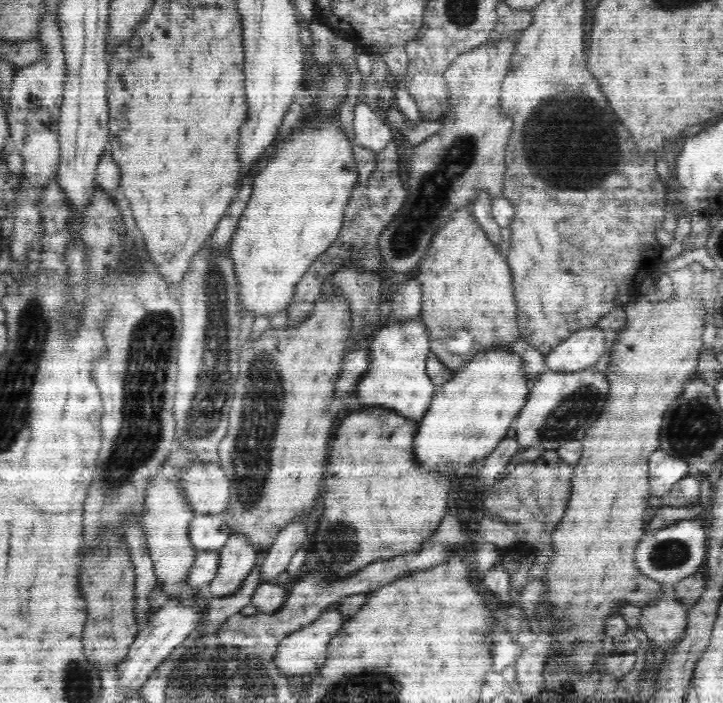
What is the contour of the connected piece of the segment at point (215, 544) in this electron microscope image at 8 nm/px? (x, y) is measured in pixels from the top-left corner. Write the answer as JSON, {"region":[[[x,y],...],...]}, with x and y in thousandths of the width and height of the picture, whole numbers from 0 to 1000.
{"region":[[[302,730],[268,733],[260,755],[266,777],[274,787],[306,781],[320,760],[320,752],[302,735]]]}

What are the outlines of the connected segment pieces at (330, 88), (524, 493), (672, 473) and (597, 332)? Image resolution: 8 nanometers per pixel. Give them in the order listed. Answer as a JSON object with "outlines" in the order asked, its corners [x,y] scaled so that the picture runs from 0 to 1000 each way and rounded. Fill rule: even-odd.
{"outlines":[[[[437,24],[432,33],[427,34],[427,41],[432,53],[432,64],[426,68],[426,83],[427,85],[433,85],[437,94],[447,94],[451,100],[454,100],[454,105],[447,115],[441,115],[437,118],[444,118],[441,122],[441,149],[436,151],[436,156],[441,156],[443,168],[437,168],[437,171],[432,171],[432,174],[426,174],[426,179],[420,179],[419,183],[414,185],[414,189],[408,191],[408,195],[398,195],[396,201],[390,202],[385,208],[385,212],[367,229],[365,239],[353,250],[353,255],[346,265],[349,269],[349,279],[346,279],[343,284],[343,293],[339,293],[337,302],[332,307],[332,316],[328,317],[326,330],[321,333],[321,344],[317,350],[317,364],[324,370],[324,387],[328,394],[328,404],[331,413],[331,422],[333,427],[333,435],[340,435],[340,441],[346,441],[346,444],[351,444],[351,447],[382,447],[382,444],[387,444],[387,441],[393,441],[396,435],[396,430],[402,431],[407,421],[407,410],[415,397],[418,395],[418,390],[423,388],[425,384],[437,373],[437,368],[456,353],[456,349],[467,339],[472,324],[474,323],[476,316],[476,296],[481,287],[484,287],[487,273],[490,267],[495,262],[495,238],[492,238],[492,228],[490,226],[490,216],[487,215],[487,209],[490,202],[481,201],[481,193],[476,189],[476,185],[472,182],[472,176],[467,174],[461,174],[459,162],[462,162],[462,156],[467,156],[473,148],[476,148],[476,141],[479,139],[481,125],[484,125],[484,110],[481,108],[481,100],[462,88],[466,84],[466,78],[463,74],[465,54],[466,47],[451,37],[445,30],[440,28]]],[[[752,640],[750,649],[739,657],[725,657],[716,660],[697,681],[690,684],[683,693],[678,694],[675,706],[664,710],[668,724],[689,731],[697,737],[714,758],[718,770],[736,777],[734,788],[740,791],[751,788],[763,791],[765,757],[775,747],[775,740],[787,717],[787,706],[791,698],[793,663],[783,660],[773,650],[770,642]]],[[[916,639],[903,643],[896,654],[899,700],[905,707],[920,706],[935,686],[952,676],[950,657],[942,651],[932,651]]],[[[826,464],[798,469],[754,505],[755,525],[791,529],[833,516],[842,501],[838,475]]]]}

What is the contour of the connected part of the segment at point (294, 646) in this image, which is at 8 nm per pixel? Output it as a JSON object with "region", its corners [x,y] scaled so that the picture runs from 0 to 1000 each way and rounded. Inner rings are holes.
{"region":[[[470,868],[445,872],[432,888],[401,900],[387,912],[379,936],[386,957],[401,962],[420,960],[440,953],[448,945],[456,908],[470,896],[476,879]]]}

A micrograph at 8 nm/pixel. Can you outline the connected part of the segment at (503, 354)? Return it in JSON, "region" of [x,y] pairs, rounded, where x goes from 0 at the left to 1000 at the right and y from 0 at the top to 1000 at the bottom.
{"region":[[[675,496],[661,502],[639,526],[611,548],[603,549],[592,589],[584,595],[573,623],[573,643],[586,666],[611,669],[611,673],[638,673],[671,653],[690,629],[700,623],[705,606],[719,589],[733,556],[733,543],[722,508],[705,496]]]}

